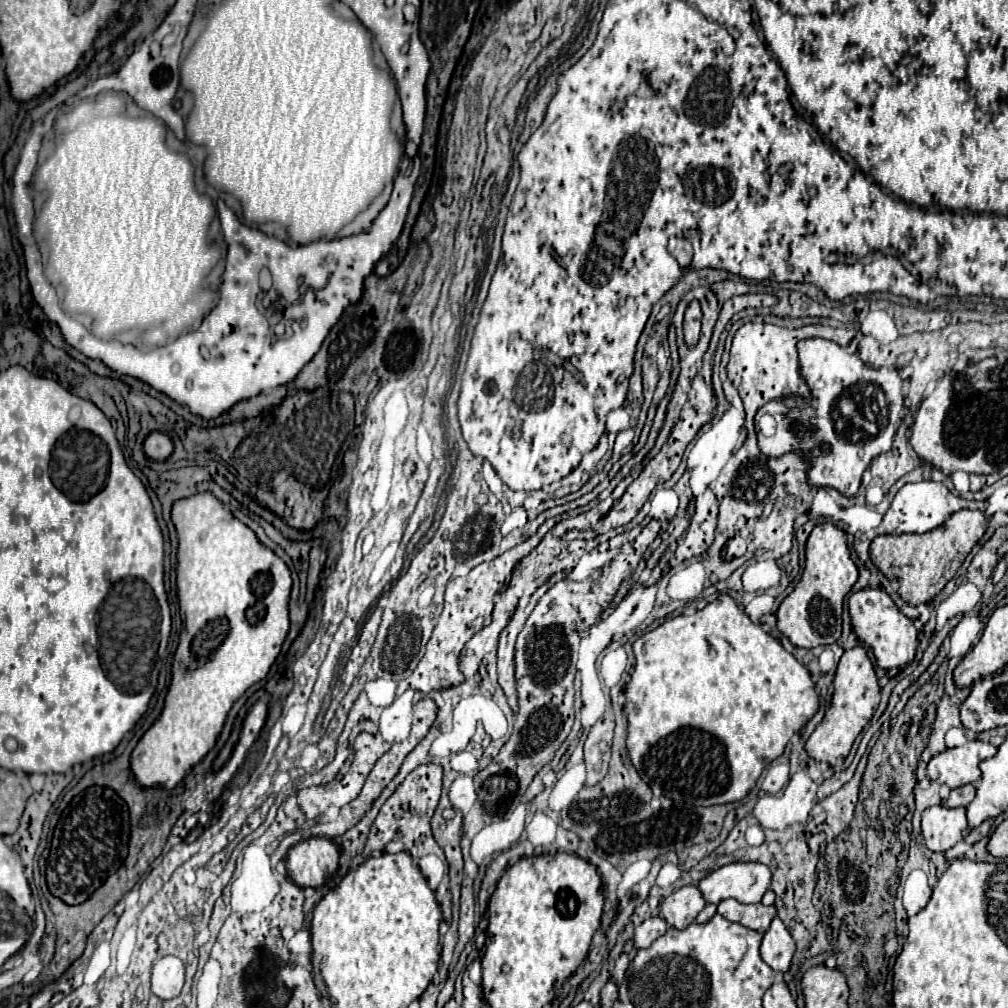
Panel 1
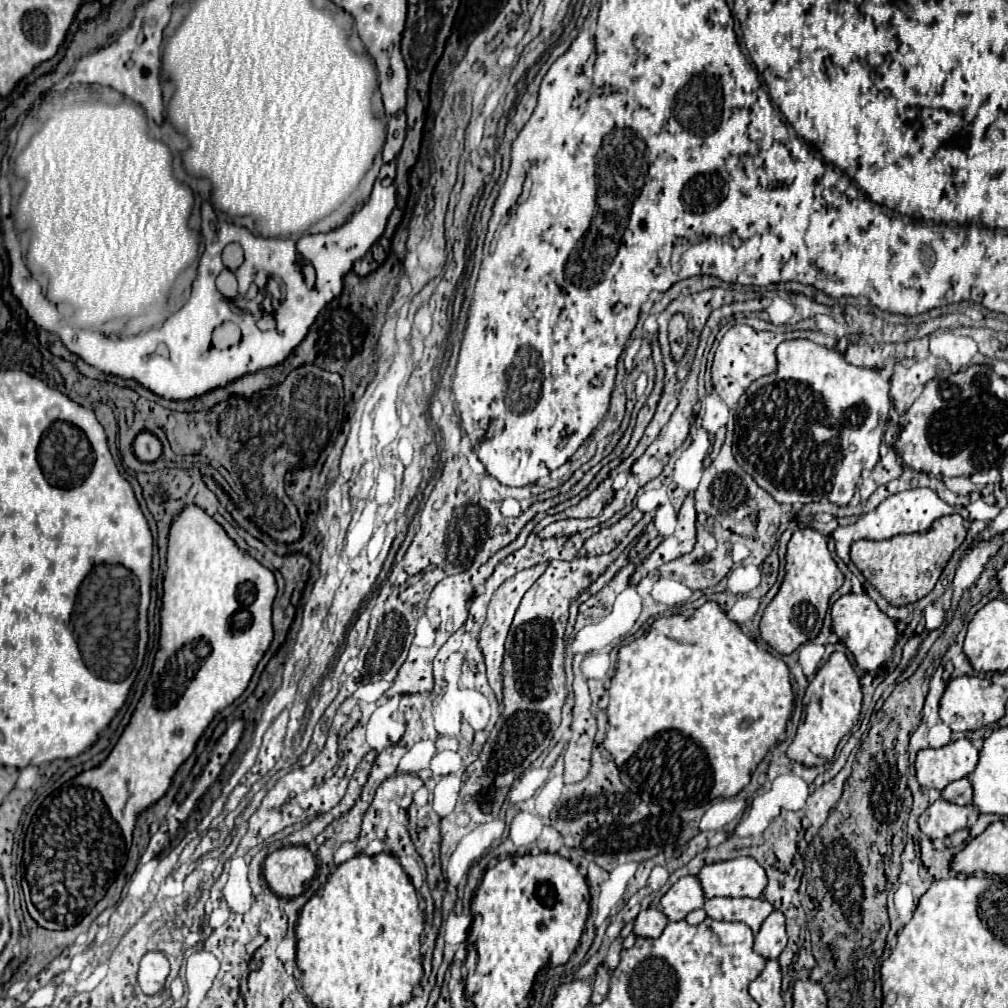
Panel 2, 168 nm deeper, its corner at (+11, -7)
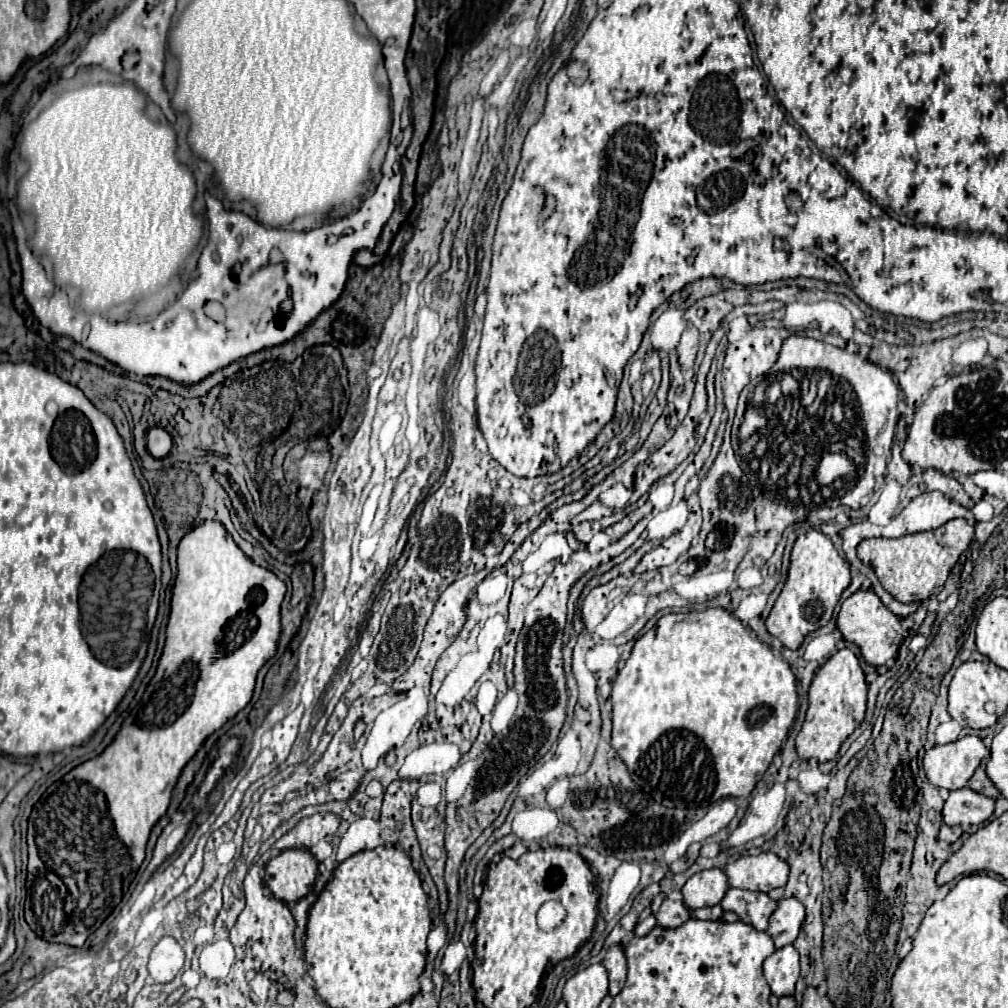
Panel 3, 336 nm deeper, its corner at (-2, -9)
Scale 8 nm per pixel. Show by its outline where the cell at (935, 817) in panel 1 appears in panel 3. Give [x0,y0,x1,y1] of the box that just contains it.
[944,787,994,825]

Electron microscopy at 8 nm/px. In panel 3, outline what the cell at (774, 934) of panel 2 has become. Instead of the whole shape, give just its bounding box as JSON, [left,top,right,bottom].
[766,897,804,949]

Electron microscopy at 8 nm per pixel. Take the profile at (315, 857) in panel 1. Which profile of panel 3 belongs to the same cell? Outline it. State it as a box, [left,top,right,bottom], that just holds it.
[264,849,318,903]

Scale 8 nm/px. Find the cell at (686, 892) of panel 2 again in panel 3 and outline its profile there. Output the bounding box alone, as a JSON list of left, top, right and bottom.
[682,869,728,911]

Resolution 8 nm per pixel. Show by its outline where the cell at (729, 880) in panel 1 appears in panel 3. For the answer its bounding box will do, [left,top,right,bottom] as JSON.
[724,851,790,893]

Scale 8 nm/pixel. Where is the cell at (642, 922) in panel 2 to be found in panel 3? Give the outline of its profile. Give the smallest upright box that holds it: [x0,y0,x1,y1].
[656,899,692,929]

